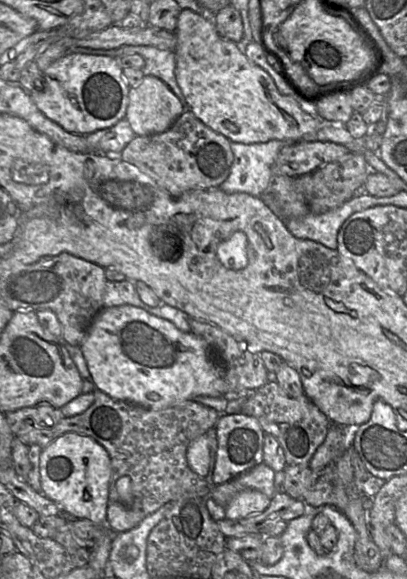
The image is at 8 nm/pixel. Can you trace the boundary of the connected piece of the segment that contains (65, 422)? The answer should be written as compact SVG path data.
M100 390L93 392L95 400L93 404L82 414L64 418L52 428L26 427L16 434L24 444L38 445L46 448L59 437L68 432L75 432L93 438L100 443L109 453L112 461L112 478L109 492L109 500L121 502L117 491L117 482L123 476L131 478L132 505L127 506L132 510L142 510L147 516L155 513L159 508L170 501L176 501L186 497L210 496L210 487L204 477L197 475L187 462L187 450L190 443L201 435L216 428L220 413L215 409L189 400L173 407L151 410L132 403L116 400Z

